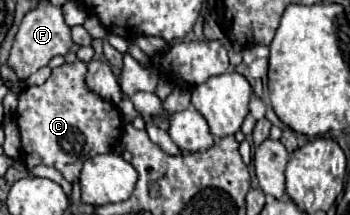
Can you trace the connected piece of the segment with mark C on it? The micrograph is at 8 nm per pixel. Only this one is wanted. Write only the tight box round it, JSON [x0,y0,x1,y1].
[16,64,122,182]

